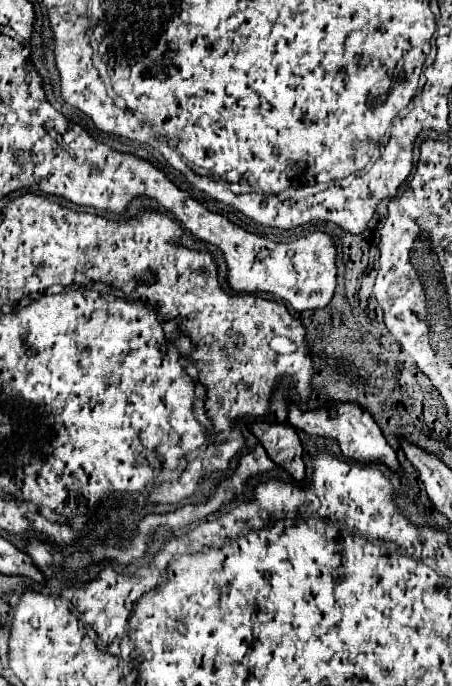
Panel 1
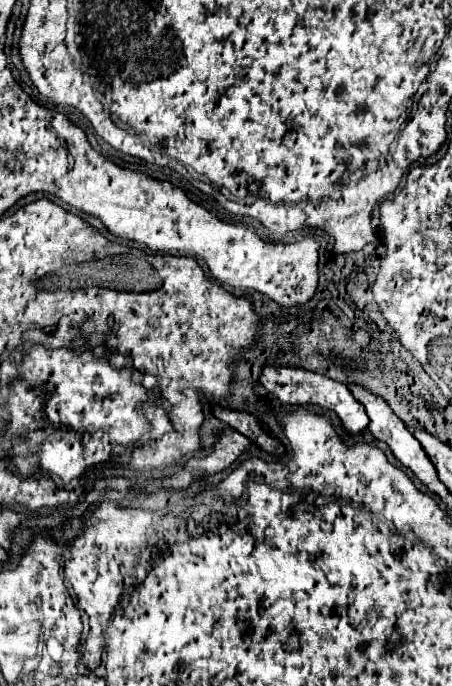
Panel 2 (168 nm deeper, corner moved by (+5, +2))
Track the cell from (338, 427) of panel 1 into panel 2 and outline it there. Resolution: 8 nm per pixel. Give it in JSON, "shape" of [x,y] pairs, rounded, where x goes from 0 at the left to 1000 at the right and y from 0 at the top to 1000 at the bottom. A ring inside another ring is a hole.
{"shape":[[[588,534],[584,542],[580,542],[575,557],[584,560],[584,566],[602,577],[611,577],[633,592],[695,589],[695,592],[708,592],[717,598],[739,601],[752,609],[757,624],[774,636],[805,633],[814,627],[814,606],[810,606],[805,592],[779,577],[770,563],[761,563],[752,557],[735,557],[730,551],[717,551],[708,545],[695,545],[695,542],[681,542],[681,539],[668,539],[668,536],[619,536],[619,534]]]}

